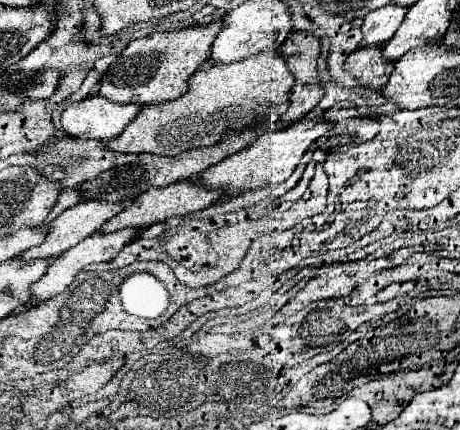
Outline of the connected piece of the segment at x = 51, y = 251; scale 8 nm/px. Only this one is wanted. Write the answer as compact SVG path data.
M82 202L82 204L76 204L76 206L68 208L68 210L64 210L56 220L50 222L48 234L46 234L46 238L44 238L42 244L38 244L38 246L22 252L22 254L16 256L16 258L24 260L24 262L30 262L30 260L36 260L36 258L56 258L56 256L60 256L62 252L66 252L68 248L76 246L76 244L78 244L80 240L84 240L86 236L98 232L100 226L102 226L106 220L110 220L112 216L116 216L120 210L124 210L124 206L126 206L126 202L116 202L116 204Z

